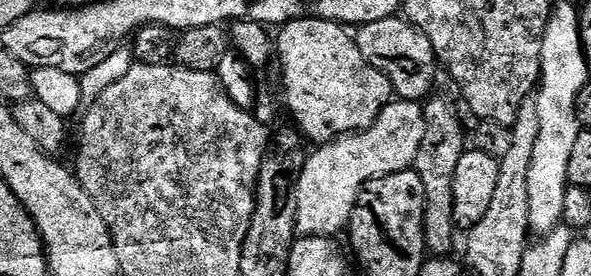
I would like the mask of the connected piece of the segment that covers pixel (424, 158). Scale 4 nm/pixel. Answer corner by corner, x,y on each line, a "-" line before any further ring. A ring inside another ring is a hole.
437,96
428,99
423,106
425,132
420,149
417,150
413,170
425,186
425,218
423,233
428,249
436,257
446,257
455,244
455,207
453,206
453,174
457,174
457,162
466,151
463,126
454,108

